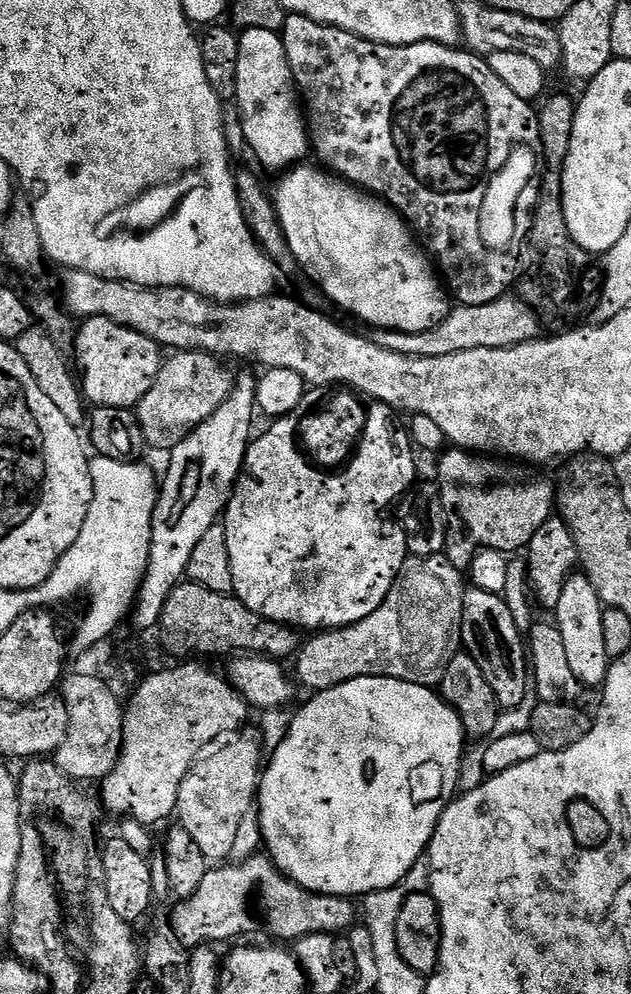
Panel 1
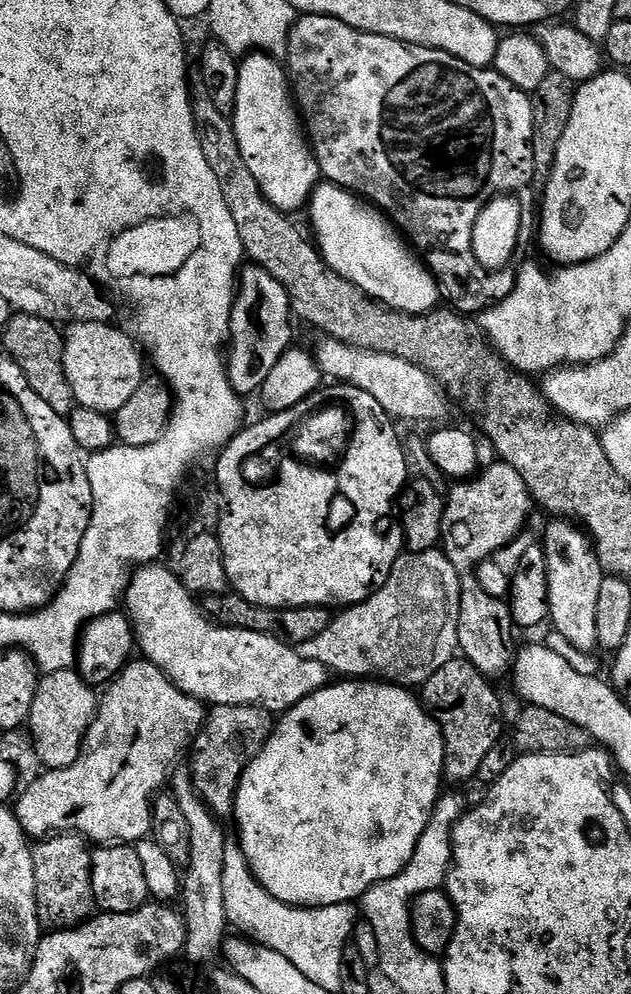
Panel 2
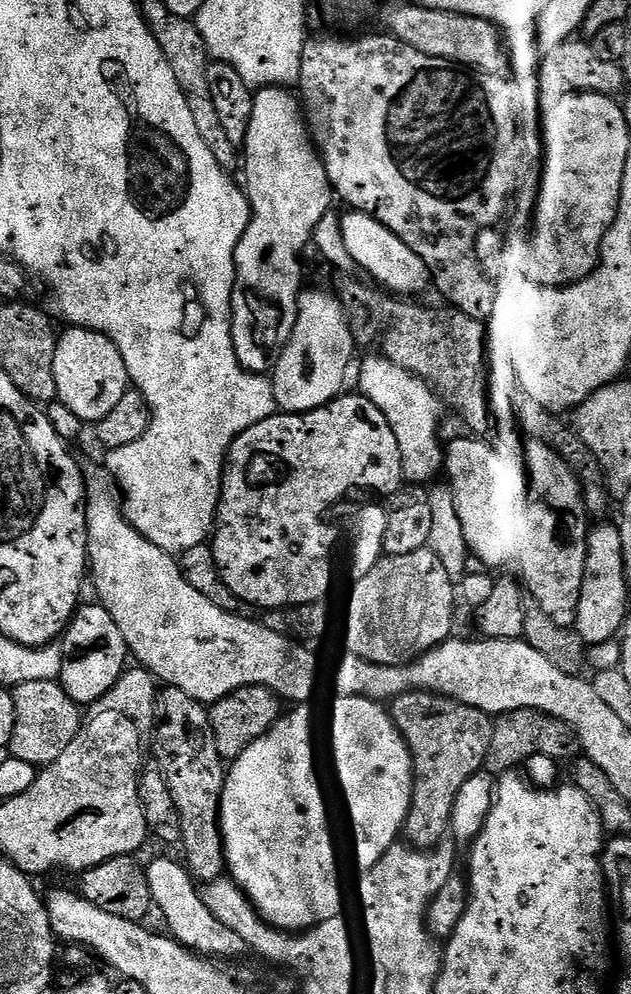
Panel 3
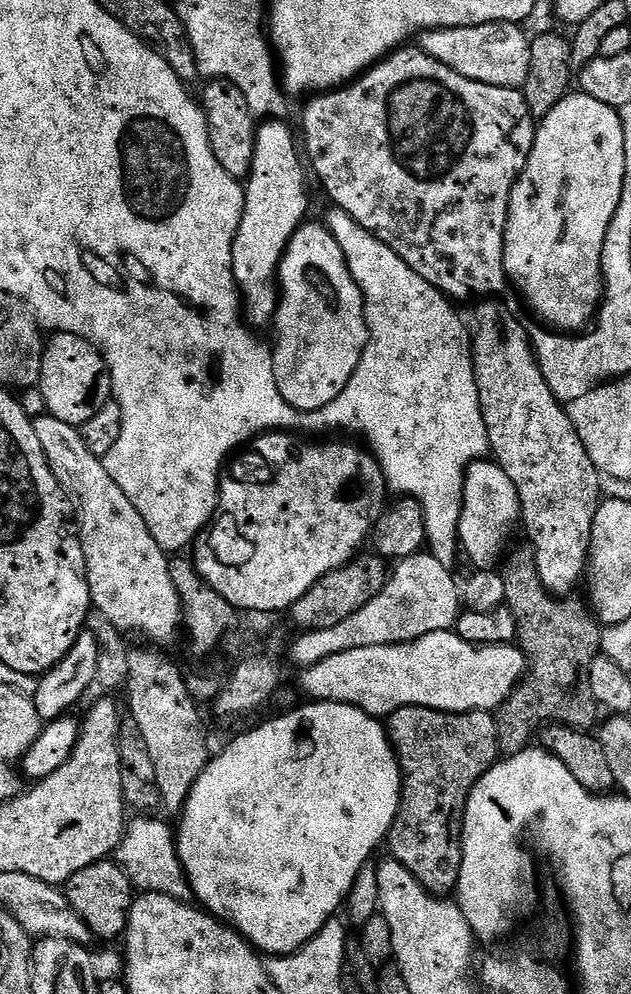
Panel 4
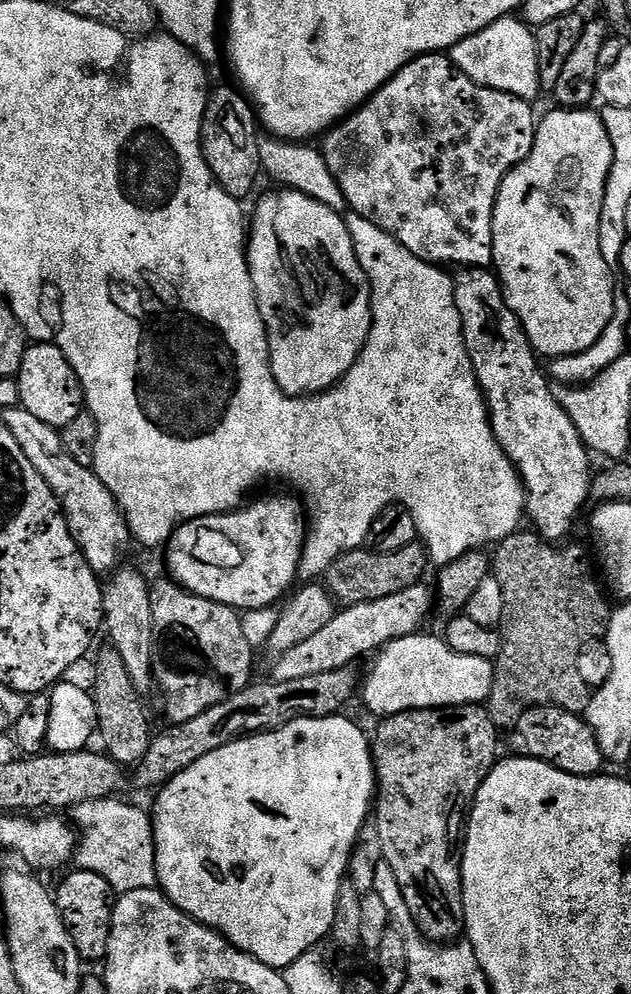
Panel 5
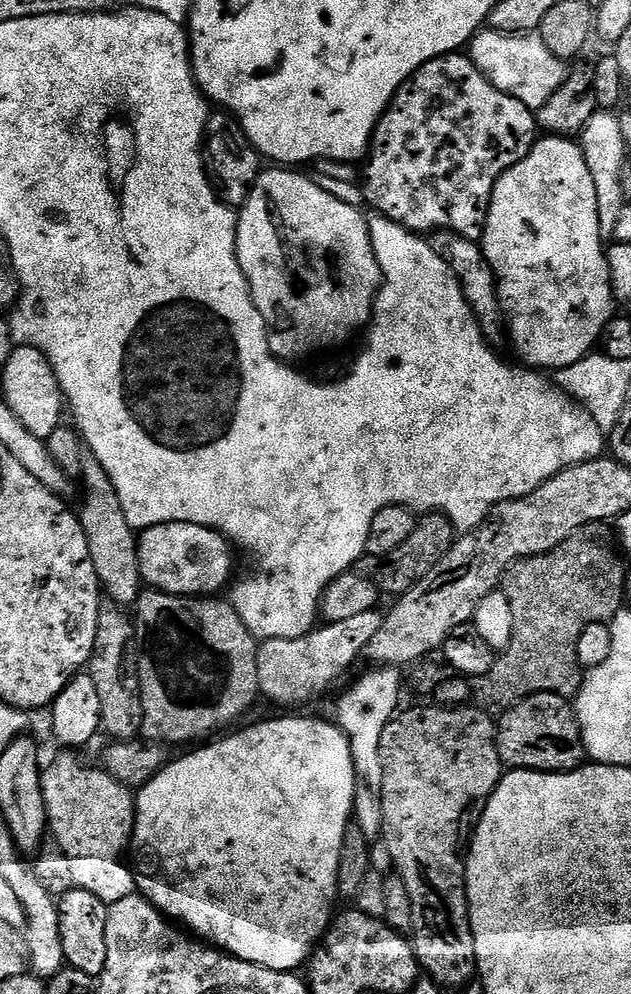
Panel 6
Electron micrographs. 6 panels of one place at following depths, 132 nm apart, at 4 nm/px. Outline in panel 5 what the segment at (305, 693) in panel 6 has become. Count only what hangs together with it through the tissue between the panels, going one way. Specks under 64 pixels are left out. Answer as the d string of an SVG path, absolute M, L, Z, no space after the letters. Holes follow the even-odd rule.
M421 582L410 586L410 590L402 590L402 594L390 594L390 598L378 598L377 600L363 600L360 604L350 604L341 607L336 616L318 630L318 634L312 635L307 642L301 642L294 646L294 650L286 650L275 661L276 669L270 673L271 679L278 682L291 682L297 678L310 678L314 674L326 674L326 670L338 670L355 665L359 656L371 657L379 653L380 649L387 648L391 640L397 640L403 636L414 636L421 631L424 619L434 612L434 592L427 583Z

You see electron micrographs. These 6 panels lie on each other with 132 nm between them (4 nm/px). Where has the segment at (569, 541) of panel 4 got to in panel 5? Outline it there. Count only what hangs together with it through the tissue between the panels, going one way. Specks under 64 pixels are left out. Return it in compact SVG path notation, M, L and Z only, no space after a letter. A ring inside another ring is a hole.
M465 268L457 271L452 289L458 314L462 318L464 341L470 354L472 369L484 392L484 399L488 402L488 421L492 424L492 433L498 446L502 446L502 450L516 467L516 473L524 484L527 519L536 523L535 531L543 539L549 542L563 541L568 538L563 536L571 534L584 503L592 496L594 467L588 461L590 450L578 434L570 414L566 414L558 398L554 398L553 385L545 369L544 372L540 369L538 353L526 338L516 312L506 306L504 292L500 289L500 281L495 271L487 268Z

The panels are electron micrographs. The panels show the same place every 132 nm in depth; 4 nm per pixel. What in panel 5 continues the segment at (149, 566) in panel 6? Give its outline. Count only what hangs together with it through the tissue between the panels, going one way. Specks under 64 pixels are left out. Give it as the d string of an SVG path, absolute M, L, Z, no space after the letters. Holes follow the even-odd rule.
M264 496L261 500L253 499L243 510L199 516L185 522L166 545L171 579L195 596L225 604L241 613L261 612L263 608L279 605L293 591L292 583L300 576L300 560L304 557L306 508L292 496Z

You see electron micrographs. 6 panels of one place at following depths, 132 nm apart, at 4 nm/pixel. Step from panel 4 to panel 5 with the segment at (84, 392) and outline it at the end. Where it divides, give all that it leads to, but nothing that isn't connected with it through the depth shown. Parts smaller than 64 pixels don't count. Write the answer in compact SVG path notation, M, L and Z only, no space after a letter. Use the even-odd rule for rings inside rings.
M29 343L24 350L18 379L22 390L22 406L30 410L34 418L46 422L46 426L63 430L85 411L84 387L80 384L78 374L74 374L66 354L62 354L56 344Z

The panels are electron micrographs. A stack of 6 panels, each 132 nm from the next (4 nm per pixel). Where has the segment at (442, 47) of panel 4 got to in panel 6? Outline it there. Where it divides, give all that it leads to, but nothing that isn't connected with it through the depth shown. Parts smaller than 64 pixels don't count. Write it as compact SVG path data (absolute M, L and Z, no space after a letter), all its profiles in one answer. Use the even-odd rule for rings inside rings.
M481 30L472 37L471 48L470 59L476 63L476 69L490 80L498 90L510 93L514 98L518 98L518 102L522 102L527 108L533 110L540 108L546 102L550 102L550 98L558 90L558 86L562 86L562 82L569 73L565 61L559 60L554 54L550 54L550 50L546 50L546 46L536 34L506 36L491 30Z

